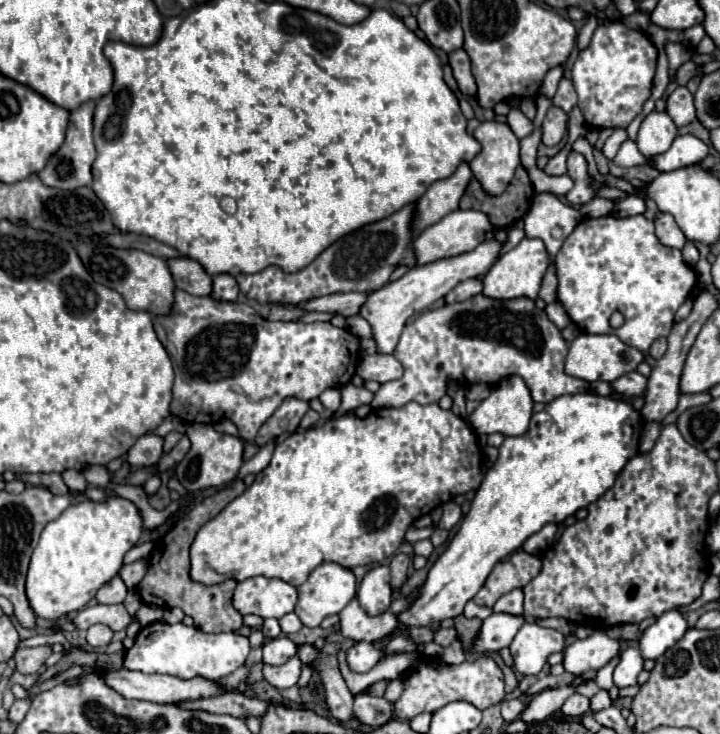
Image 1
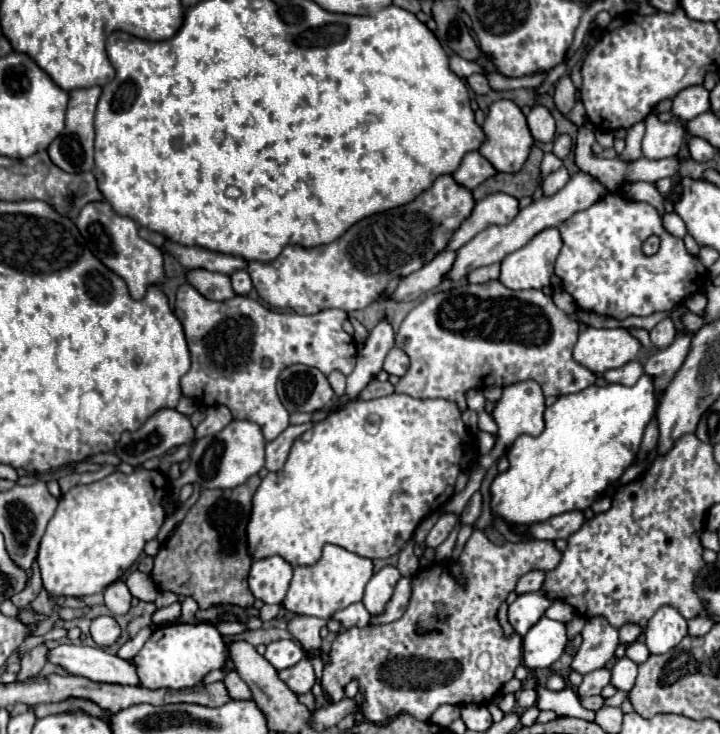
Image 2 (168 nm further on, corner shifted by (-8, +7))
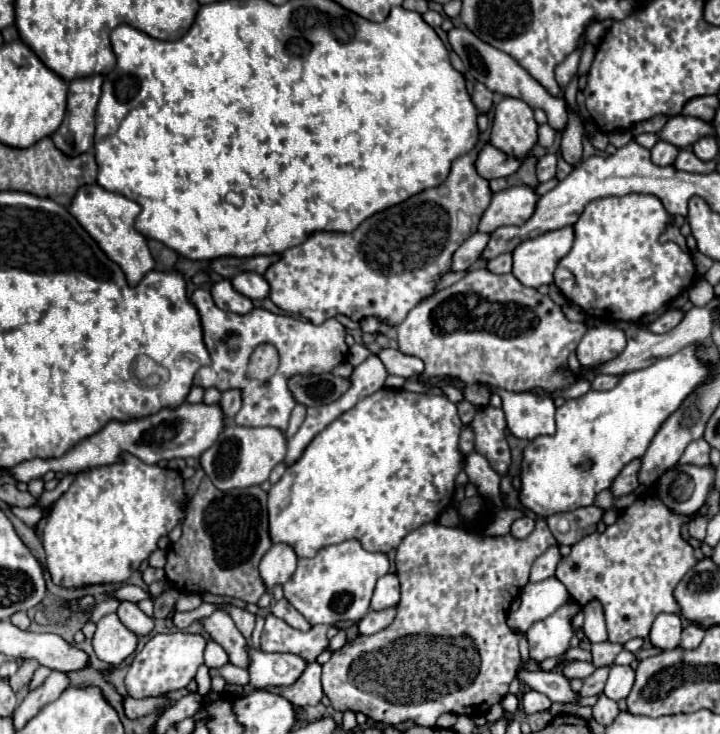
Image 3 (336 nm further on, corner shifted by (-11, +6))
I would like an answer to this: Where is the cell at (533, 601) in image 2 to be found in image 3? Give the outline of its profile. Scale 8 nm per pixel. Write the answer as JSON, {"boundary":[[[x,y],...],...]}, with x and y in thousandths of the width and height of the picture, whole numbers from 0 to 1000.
{"boundary":[[[771,786],[749,794],[732,794],[724,808],[724,827],[715,835],[707,835],[704,849],[715,860],[732,860],[743,846],[774,832],[788,816],[788,802]]]}

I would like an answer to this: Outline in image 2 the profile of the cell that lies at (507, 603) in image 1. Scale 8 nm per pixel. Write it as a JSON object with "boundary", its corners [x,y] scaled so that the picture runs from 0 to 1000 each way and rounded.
{"boundary":[[[742,777],[742,779],[728,782],[728,785],[719,790],[719,796],[717,796],[717,809],[747,807],[750,798],[753,798],[753,790],[756,790],[756,779],[750,779],[750,777]]]}

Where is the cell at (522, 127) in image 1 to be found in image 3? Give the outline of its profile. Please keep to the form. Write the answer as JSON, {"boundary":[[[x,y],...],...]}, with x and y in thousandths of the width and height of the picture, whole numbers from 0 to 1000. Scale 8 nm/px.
{"boundary":[[[761,168],[747,172],[747,196],[763,203],[771,195],[772,180],[765,176]]]}

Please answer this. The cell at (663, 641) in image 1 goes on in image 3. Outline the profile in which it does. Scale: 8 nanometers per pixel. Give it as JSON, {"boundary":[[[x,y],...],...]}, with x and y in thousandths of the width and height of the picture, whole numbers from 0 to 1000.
{"boundary":[[[918,835],[904,854],[901,871],[915,884],[938,884],[946,873],[946,860],[949,860],[949,849],[943,838]]]}

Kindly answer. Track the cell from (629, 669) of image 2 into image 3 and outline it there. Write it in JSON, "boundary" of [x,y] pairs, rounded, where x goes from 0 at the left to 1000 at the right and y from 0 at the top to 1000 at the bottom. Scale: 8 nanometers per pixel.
{"boundary":[[[849,906],[846,911],[846,922],[840,931],[840,947],[851,955],[868,952],[879,936],[882,928],[882,917],[876,909],[863,909],[863,906]]]}

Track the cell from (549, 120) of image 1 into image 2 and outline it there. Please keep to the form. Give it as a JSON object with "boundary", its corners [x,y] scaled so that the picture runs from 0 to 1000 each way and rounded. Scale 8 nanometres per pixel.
{"boundary":[[[792,104],[775,109],[775,114],[769,120],[769,142],[772,142],[772,147],[775,147],[775,153],[781,158],[786,158],[794,150],[794,144],[800,142],[797,125],[800,125],[800,120],[797,120]]]}

